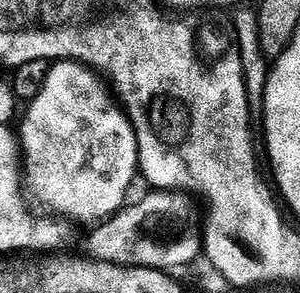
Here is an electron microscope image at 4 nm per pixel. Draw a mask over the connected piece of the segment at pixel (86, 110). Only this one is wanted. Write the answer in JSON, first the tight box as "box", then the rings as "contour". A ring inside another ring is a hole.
{"box":[19,80,125,226],"contour":[[[47,80],[47,81],[49,82],[49,88],[57,88],[57,92],[41,92],[39,94],[39,98],[37,100],[32,101],[32,103],[28,105],[25,121],[23,121],[21,124],[21,132],[19,131],[19,146],[27,146],[27,151],[23,153],[23,172],[24,175],[27,177],[27,188],[30,193],[32,193],[31,191],[33,191],[34,194],[37,195],[37,200],[39,203],[46,204],[46,206],[49,208],[54,208],[54,210],[52,211],[56,213],[58,217],[68,218],[70,221],[73,222],[78,222],[77,220],[82,220],[83,223],[89,224],[88,226],[93,226],[96,225],[98,222],[102,222],[109,218],[107,213],[105,213],[105,196],[109,196],[109,188],[117,188],[117,184],[125,184],[125,160],[121,160],[121,152],[117,152],[117,148],[121,148],[121,136],[113,136],[113,128],[109,128],[109,124],[105,124],[105,104],[101,104],[101,98],[99,98],[99,96],[89,96],[89,92],[85,92],[85,90],[81,90],[81,96],[77,96],[77,90],[69,88],[69,80]],[[41,112],[61,112],[61,114],[49,114],[49,116],[53,116],[53,118],[49,118],[49,122],[47,122],[47,128],[45,128],[45,122],[43,122],[43,118],[45,118],[45,116],[43,116]],[[87,158],[91,158],[91,166],[93,166],[95,170],[81,170],[81,166],[85,164],[85,160],[87,160]],[[73,178],[79,178],[79,180],[83,182],[83,184],[81,184],[81,190],[79,190],[79,192],[83,192],[83,194],[73,194],[73,184],[72,184]]]}

